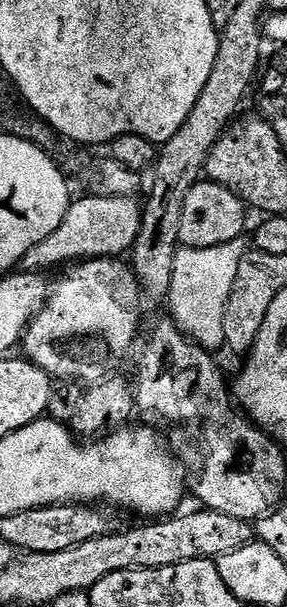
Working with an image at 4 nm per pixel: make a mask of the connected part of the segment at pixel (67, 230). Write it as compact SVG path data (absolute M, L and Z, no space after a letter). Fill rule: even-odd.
M93 197L71 201L60 228L56 228L52 236L40 240L36 248L28 248L20 263L23 271L44 272L48 266L60 266L64 262L74 264L91 258L118 258L133 247L142 223L142 206L134 198Z

